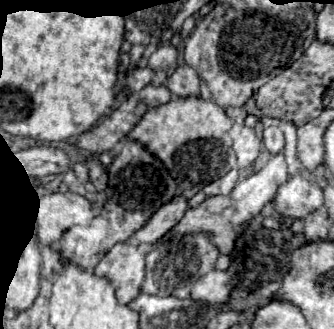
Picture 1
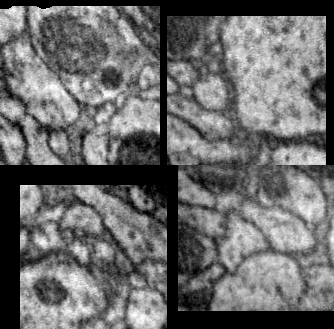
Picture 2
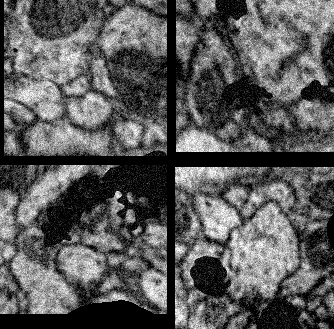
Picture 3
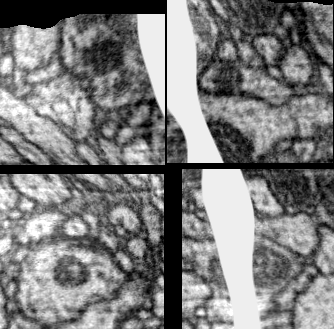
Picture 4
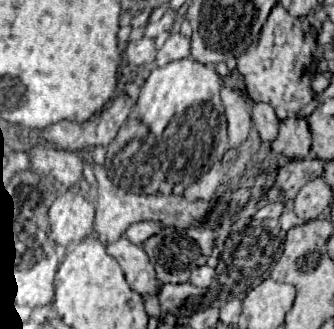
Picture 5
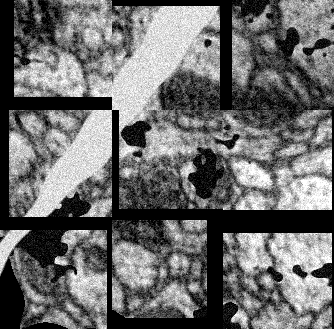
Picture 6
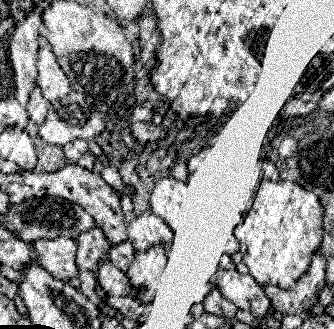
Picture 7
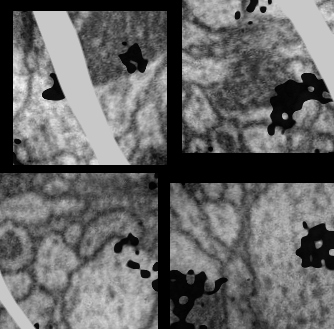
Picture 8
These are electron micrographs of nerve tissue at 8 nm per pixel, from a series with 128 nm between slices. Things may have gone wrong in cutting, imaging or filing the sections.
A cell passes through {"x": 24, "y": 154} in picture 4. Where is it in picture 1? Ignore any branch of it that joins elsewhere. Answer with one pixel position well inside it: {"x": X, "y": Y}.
{"x": 310, "y": 137}

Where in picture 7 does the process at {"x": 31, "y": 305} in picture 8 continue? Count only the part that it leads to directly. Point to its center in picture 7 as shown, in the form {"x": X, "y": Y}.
{"x": 151, "y": 267}

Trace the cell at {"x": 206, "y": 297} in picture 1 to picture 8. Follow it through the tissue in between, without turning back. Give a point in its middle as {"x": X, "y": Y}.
{"x": 18, "y": 285}

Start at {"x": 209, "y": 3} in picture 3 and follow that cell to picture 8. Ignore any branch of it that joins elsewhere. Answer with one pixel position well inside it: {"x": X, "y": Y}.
{"x": 226, "y": 223}

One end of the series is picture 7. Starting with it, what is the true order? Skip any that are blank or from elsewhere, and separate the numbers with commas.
7, 8, 3, 6, 5, 1, 2, 4

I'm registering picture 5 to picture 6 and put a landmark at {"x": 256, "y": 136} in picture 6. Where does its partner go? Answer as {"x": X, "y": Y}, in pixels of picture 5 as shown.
{"x": 134, "y": 194}

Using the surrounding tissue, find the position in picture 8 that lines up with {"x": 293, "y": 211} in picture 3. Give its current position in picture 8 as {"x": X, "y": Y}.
{"x": 148, "y": 249}

